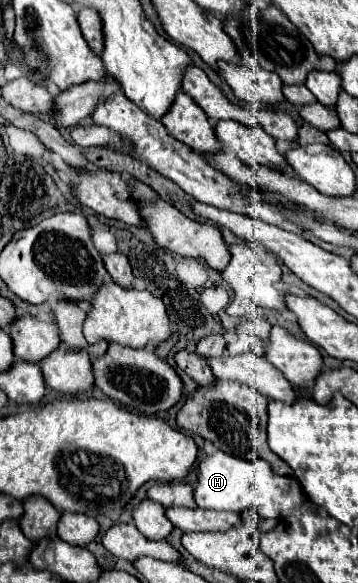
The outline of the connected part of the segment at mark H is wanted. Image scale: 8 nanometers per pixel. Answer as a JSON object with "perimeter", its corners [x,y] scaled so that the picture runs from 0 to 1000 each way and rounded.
{"perimeter":[[[601,774],[550,794],[550,835],[545,835],[545,863],[561,873],[601,877],[656,877],[673,880],[696,870],[712,870],[723,883],[746,890],[779,890],[818,883],[824,870],[846,863],[846,842],[818,818],[779,818],[757,808],[751,794],[735,787],[696,791],[645,784],[623,774]]]}

